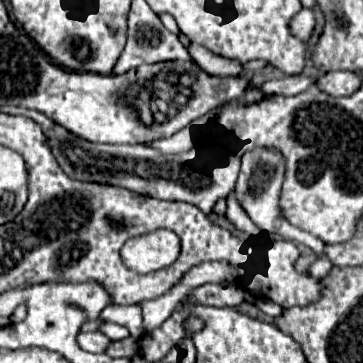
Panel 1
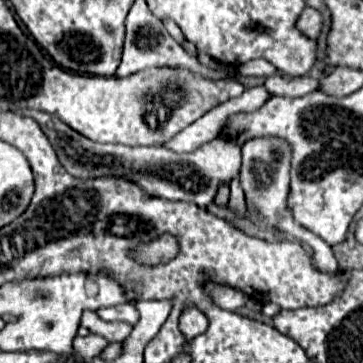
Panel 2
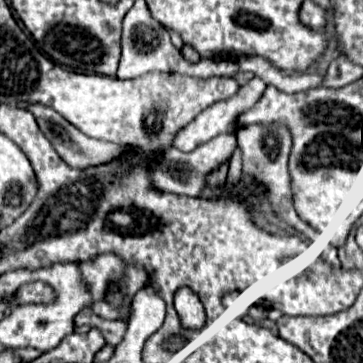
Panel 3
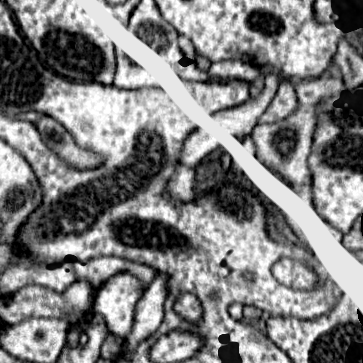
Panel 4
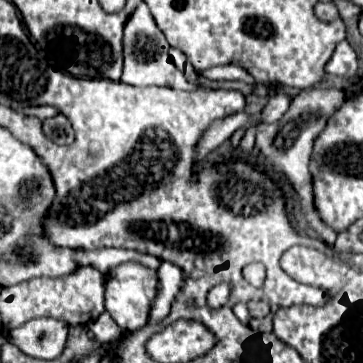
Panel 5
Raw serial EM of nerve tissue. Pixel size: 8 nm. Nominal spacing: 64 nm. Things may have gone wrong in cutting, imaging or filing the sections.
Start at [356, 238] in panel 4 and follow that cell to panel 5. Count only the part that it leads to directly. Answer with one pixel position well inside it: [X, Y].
[349, 241]

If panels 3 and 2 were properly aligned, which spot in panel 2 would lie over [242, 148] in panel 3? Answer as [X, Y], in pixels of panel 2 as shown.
[247, 153]

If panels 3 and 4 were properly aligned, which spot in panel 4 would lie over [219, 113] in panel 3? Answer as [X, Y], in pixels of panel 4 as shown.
[229, 114]

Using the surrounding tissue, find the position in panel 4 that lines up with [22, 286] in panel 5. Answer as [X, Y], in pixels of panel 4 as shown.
[17, 290]

